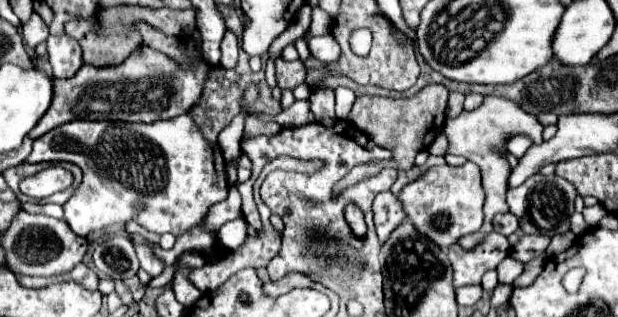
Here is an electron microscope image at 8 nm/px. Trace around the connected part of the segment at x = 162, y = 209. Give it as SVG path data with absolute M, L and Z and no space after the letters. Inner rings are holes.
M179 115L175 119L147 123L111 123L111 121L71 121L67 125L59 125L35 139L31 155L25 159L27 163L43 163L43 161L69 161L79 165L83 171L81 184L71 199L63 205L63 221L71 227L71 231L79 237L89 237L93 231L109 227L109 225L127 225L129 221L137 221L145 229L153 233L173 233L183 235L185 231L201 225L207 209L223 199L227 199L229 183L225 173L225 159L219 147L211 145L191 115ZM155 197L155 205L149 201Z

